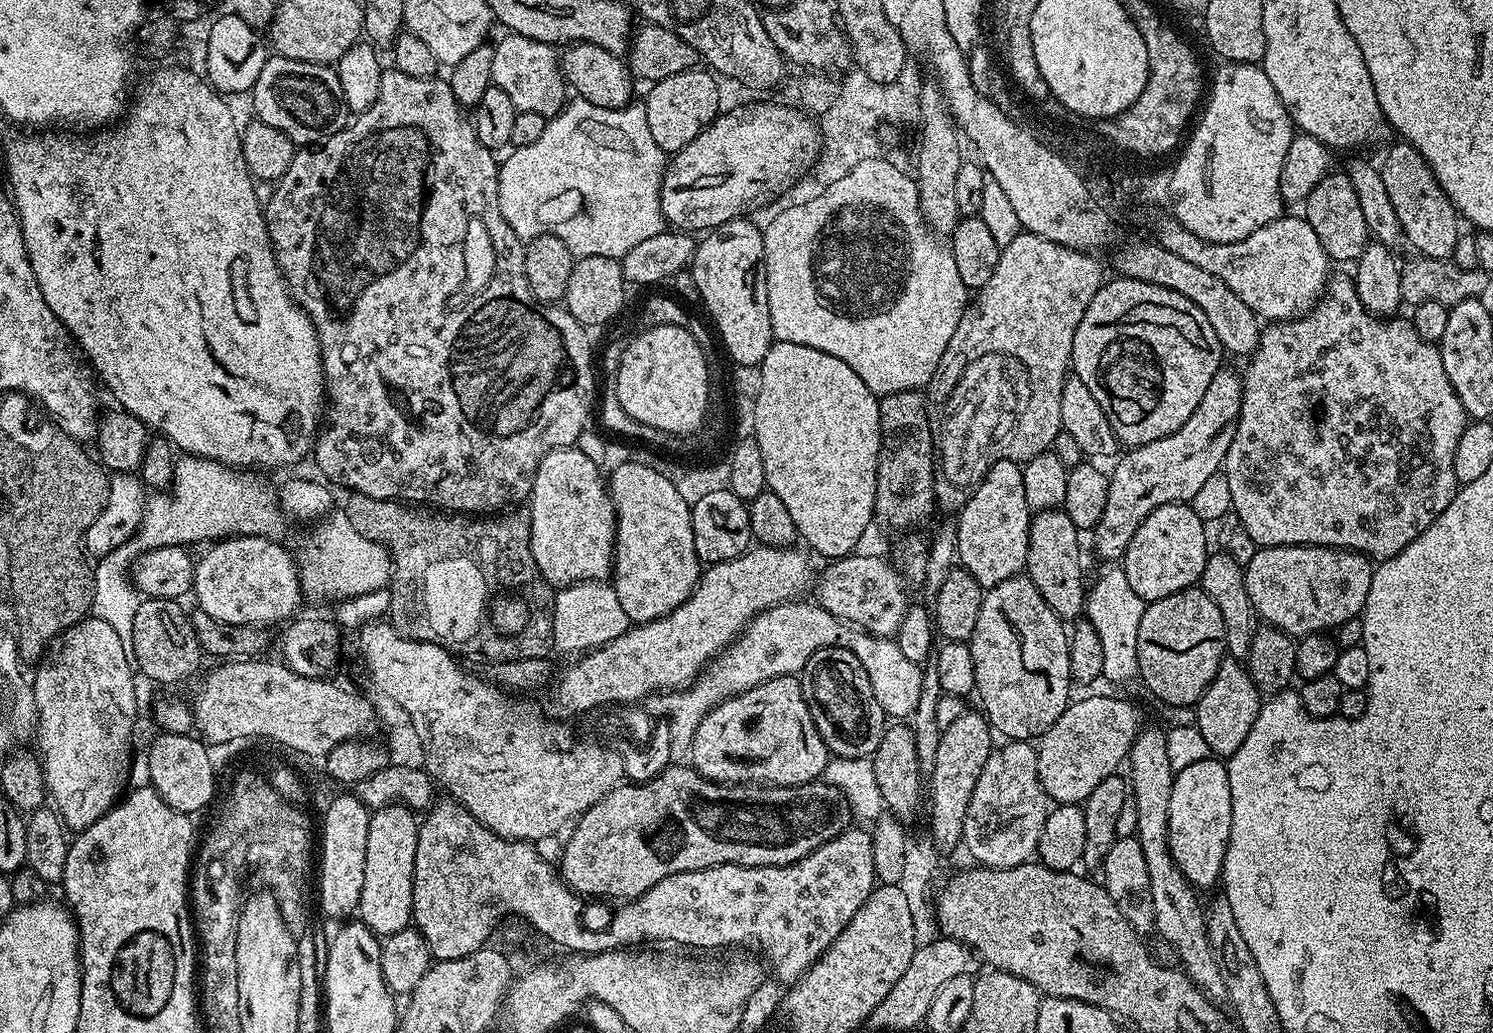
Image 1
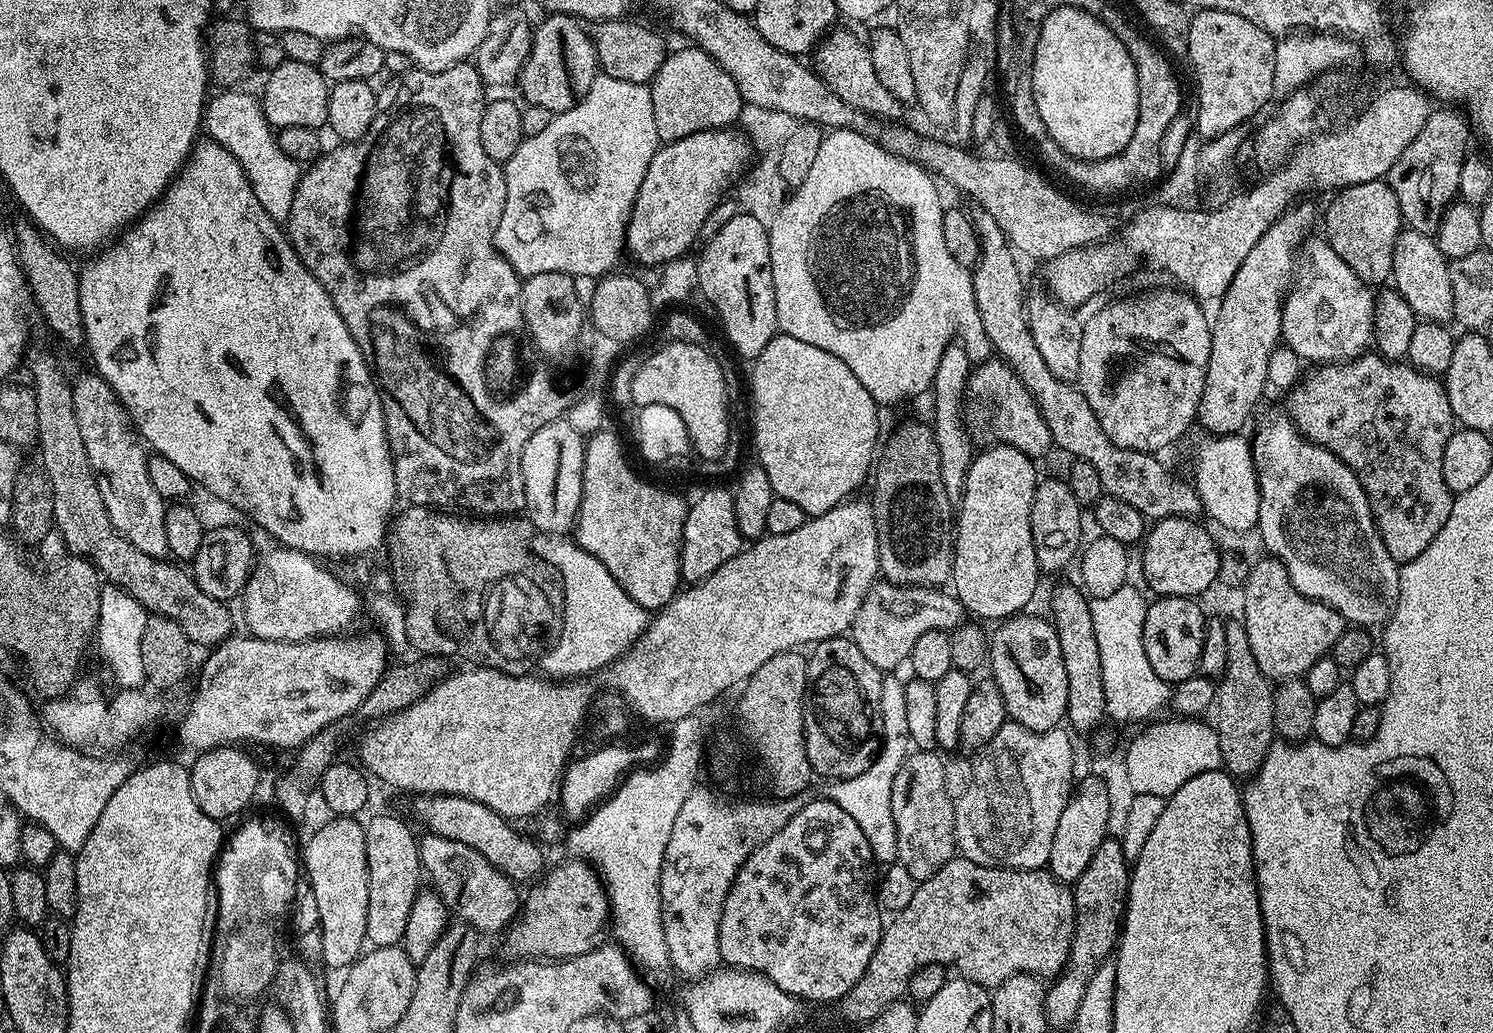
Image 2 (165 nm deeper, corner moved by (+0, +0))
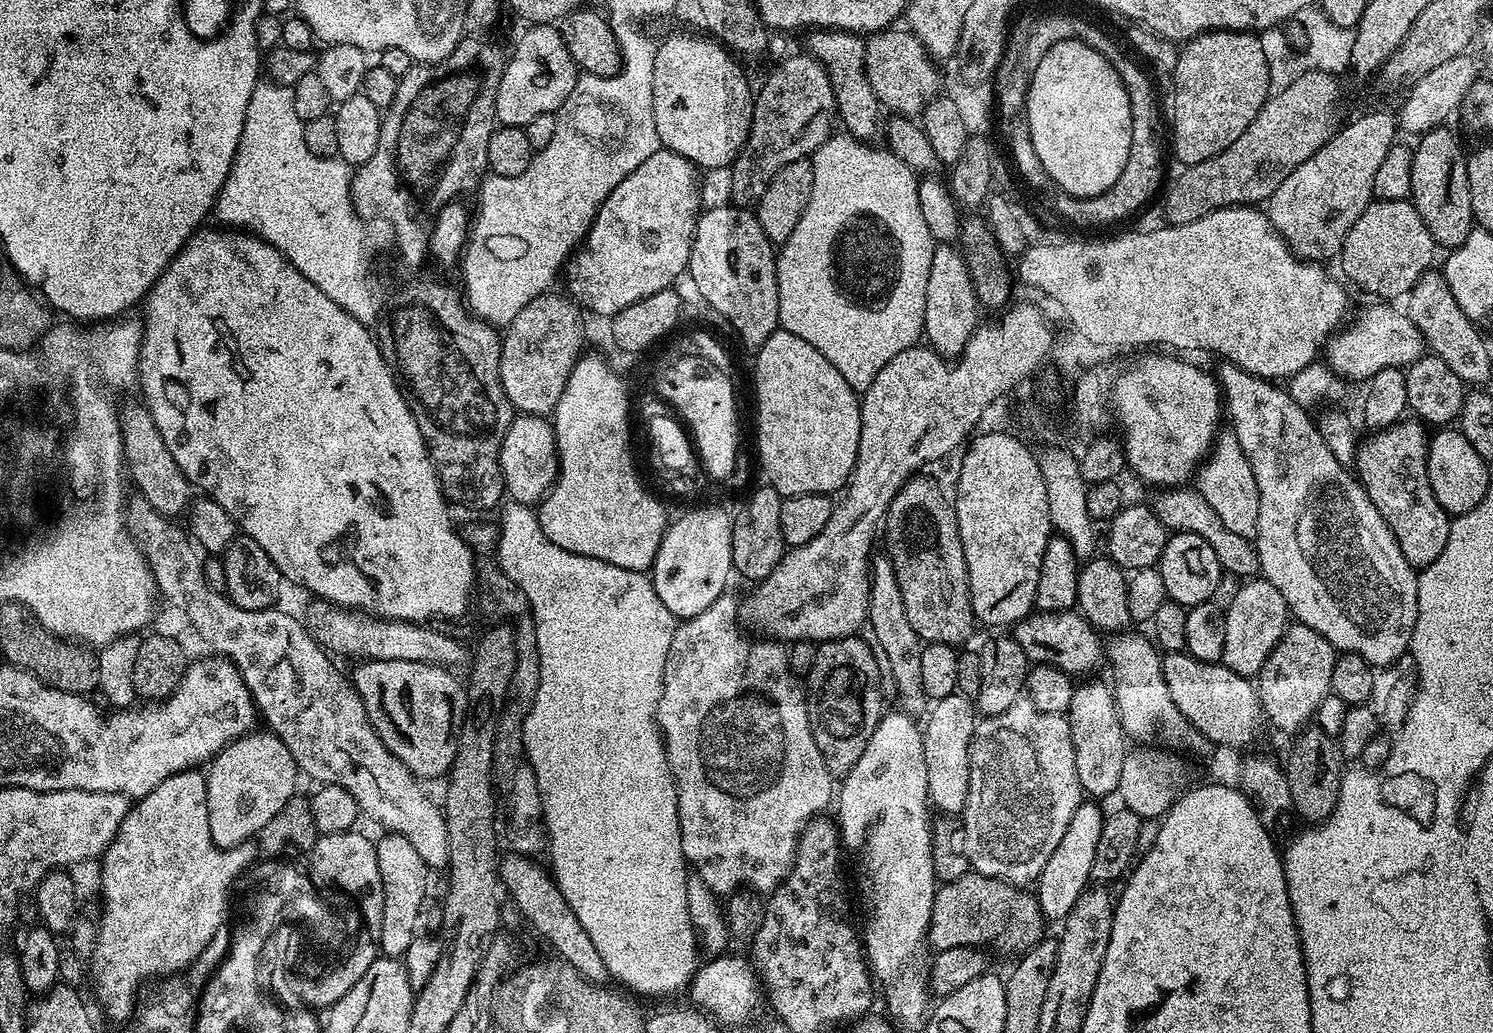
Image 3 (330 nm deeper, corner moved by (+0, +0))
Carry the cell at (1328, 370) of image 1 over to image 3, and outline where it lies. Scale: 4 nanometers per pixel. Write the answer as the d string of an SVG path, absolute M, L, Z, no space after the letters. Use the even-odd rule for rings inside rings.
M1401 419L1388 428L1373 431L1365 440L1363 437L1356 449L1354 465L1370 502L1374 502L1386 526L1390 526L1406 562L1417 570L1423 570L1446 550L1450 534L1448 512L1438 506L1438 498L1434 498L1434 490L1430 490L1429 439L1429 429L1421 421Z

